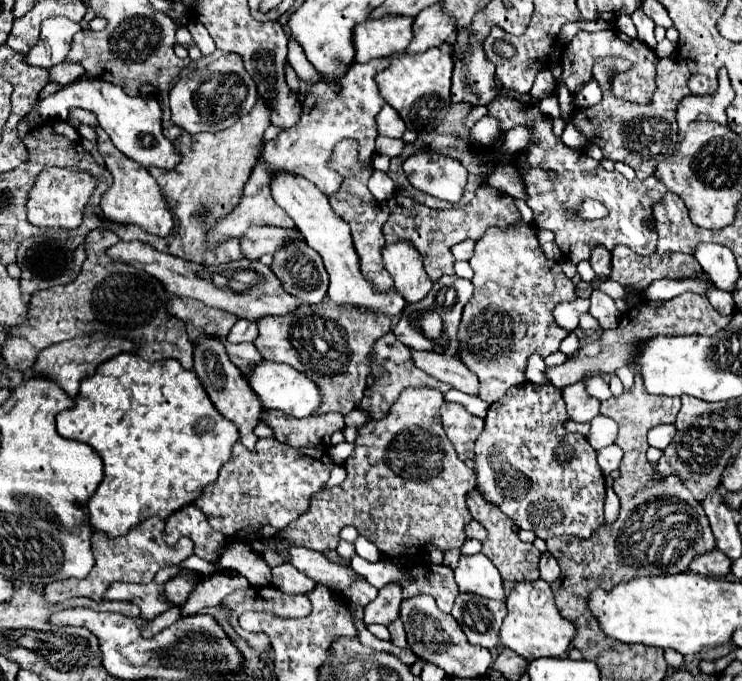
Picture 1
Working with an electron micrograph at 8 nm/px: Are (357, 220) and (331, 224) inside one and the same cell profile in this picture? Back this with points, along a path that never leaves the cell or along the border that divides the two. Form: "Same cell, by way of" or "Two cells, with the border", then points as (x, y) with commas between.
Two cells, with the border (328, 198), (337, 217), (343, 219), (350, 227), (353, 245), (359, 256), (360, 270), (364, 275)

